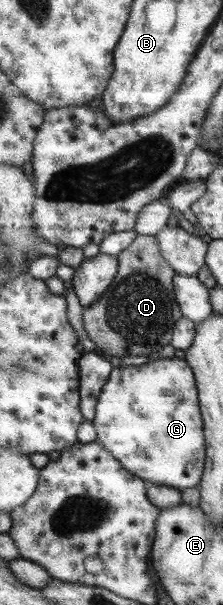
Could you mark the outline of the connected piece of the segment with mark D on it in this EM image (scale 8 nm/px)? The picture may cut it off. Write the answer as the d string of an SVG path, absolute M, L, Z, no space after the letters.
M136 234L131 243L115 258L118 259L118 271L114 275L114 281L107 286L97 301L82 309L83 328L89 340L103 351L106 357L120 359L130 356L147 357L171 342L175 322L182 317L173 293L172 281L176 273L163 259L155 235Z

